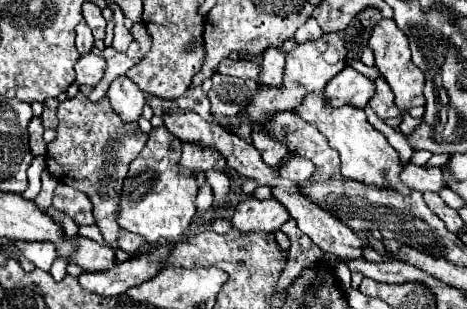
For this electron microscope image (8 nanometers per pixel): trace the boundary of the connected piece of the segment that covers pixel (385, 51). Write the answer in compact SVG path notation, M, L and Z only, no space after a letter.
M382 18L378 22L378 26L372 30L372 36L370 36L368 46L374 52L376 68L382 72L382 76L386 78L388 86L394 92L396 106L400 110L404 110L404 108L410 110L414 106L424 106L426 104L426 98L424 98L424 74L422 74L420 68L416 68L412 64L410 48L408 48L408 38L406 38L406 34L402 34L402 30L398 30L396 22Z

